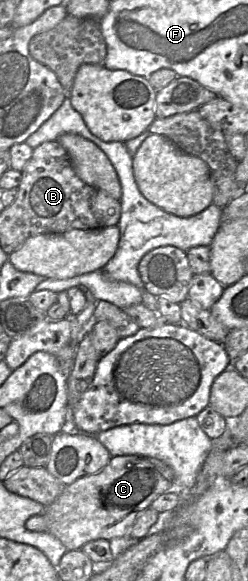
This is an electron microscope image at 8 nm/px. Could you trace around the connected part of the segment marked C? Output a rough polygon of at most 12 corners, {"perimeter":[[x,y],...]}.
{"perimeter":[[111,457],[26,529],[67,550],[123,541],[175,487],[164,462]]}

